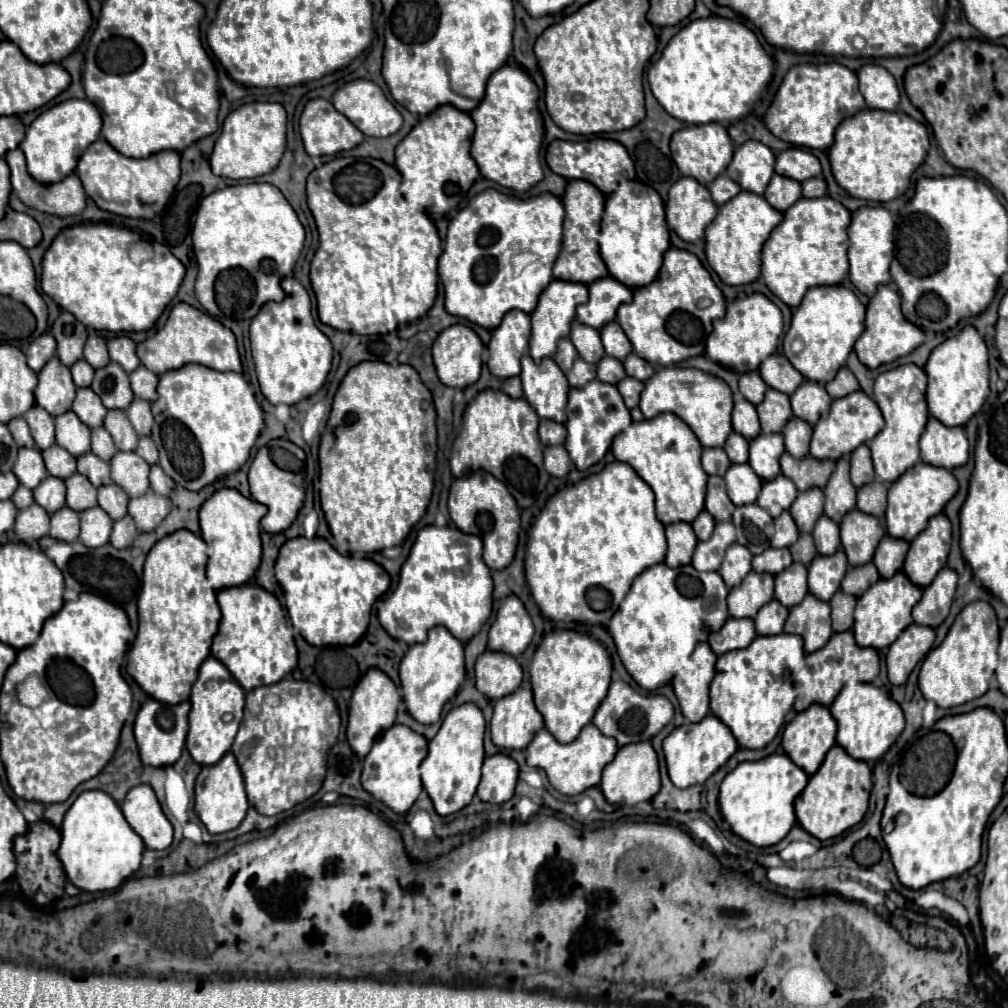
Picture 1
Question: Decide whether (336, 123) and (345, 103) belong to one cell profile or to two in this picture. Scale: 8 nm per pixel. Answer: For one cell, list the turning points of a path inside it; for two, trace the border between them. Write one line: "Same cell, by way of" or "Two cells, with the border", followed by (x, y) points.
Two cells, with the border (331, 101), (334, 108), (340, 114), (344, 114), (362, 134), (365, 134), (365, 137)

